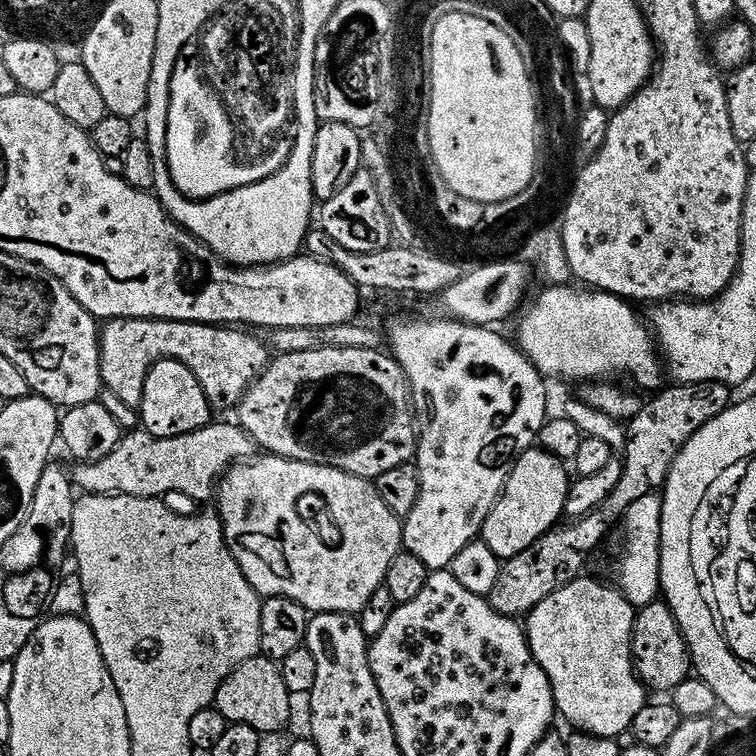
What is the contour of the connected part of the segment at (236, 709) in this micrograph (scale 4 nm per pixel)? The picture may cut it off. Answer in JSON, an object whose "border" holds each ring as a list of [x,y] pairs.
{"border":[[[263,654],[246,658],[218,686],[214,706],[231,723],[254,726],[261,734],[276,732],[288,724],[288,715],[292,712],[293,697],[286,690],[286,682],[282,682],[282,674],[277,661],[269,660]]]}

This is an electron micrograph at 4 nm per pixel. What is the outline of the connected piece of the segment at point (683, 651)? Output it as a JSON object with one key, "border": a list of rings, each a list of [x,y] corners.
{"border":[[[663,599],[651,600],[646,606],[635,609],[632,617],[632,665],[645,689],[660,692],[656,694],[671,693],[673,688],[689,679],[688,647],[674,614],[670,614]]]}

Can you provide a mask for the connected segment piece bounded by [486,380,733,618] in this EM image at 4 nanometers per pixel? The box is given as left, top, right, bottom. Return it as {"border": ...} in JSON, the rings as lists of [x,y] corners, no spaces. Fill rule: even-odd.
{"border":[[[713,380],[710,382],[686,382],[685,384],[672,382],[669,385],[669,388],[664,386],[653,391],[649,395],[652,397],[629,420],[626,420],[625,446],[622,451],[618,486],[614,486],[614,490],[610,490],[610,494],[606,498],[602,498],[602,502],[598,502],[598,506],[594,506],[594,510],[590,510],[585,516],[577,516],[567,522],[557,523],[538,538],[534,538],[534,542],[530,542],[530,546],[526,546],[526,550],[518,550],[518,554],[503,557],[498,570],[498,579],[495,580],[494,586],[490,586],[486,597],[490,606],[494,606],[494,610],[498,610],[498,614],[513,618],[527,617],[531,608],[538,606],[538,602],[542,602],[542,598],[546,598],[546,594],[558,590],[566,582],[581,575],[585,571],[584,563],[587,562],[588,555],[599,546],[600,539],[611,530],[612,524],[619,525],[621,523],[624,511],[634,502],[638,502],[638,498],[642,498],[642,494],[650,494],[663,489],[666,474],[670,470],[678,450],[686,442],[686,438],[690,438],[690,434],[694,434],[694,430],[698,430],[698,426],[710,422],[710,418],[714,418],[721,410],[728,407],[733,399],[733,389],[729,385]]]}

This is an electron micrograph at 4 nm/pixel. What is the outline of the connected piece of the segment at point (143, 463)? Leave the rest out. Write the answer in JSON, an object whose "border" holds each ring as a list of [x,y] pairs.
{"border":[[[209,422],[198,430],[190,430],[177,436],[155,436],[143,430],[125,431],[105,457],[71,465],[73,485],[81,493],[93,496],[164,498],[167,497],[167,492],[181,492],[192,500],[211,501],[220,477],[233,464],[251,457],[254,452],[252,437],[239,423],[231,423]]]}

